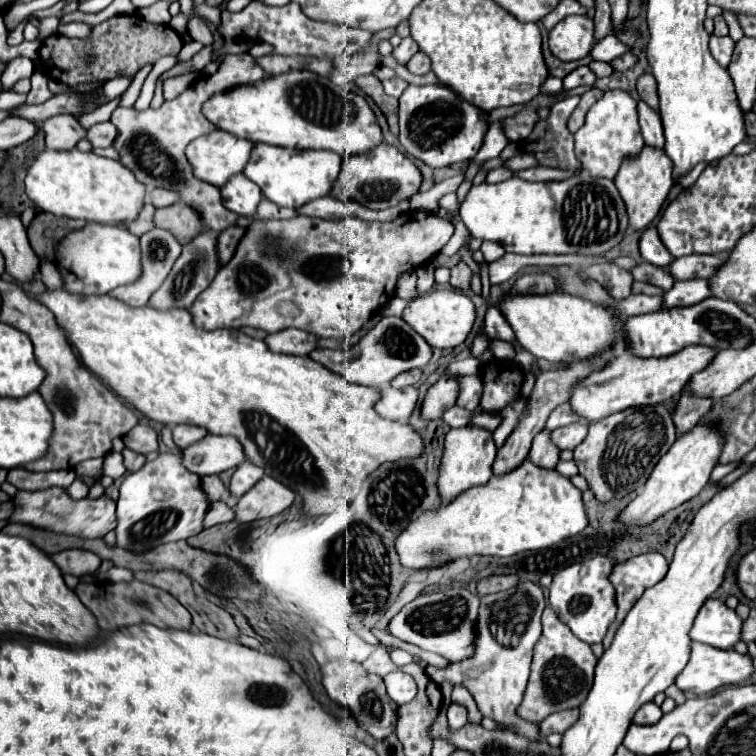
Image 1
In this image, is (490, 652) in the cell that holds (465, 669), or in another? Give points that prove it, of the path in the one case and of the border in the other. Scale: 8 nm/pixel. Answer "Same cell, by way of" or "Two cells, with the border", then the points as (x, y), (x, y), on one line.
Same cell, by way of (476, 663)

